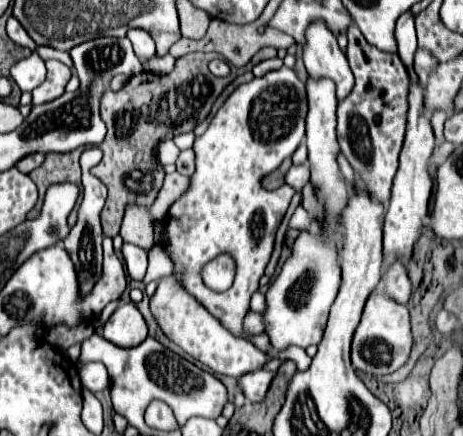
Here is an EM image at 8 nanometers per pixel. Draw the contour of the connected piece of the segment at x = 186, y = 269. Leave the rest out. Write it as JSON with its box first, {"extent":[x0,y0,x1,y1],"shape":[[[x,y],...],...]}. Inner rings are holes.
{"extent":[163,67,311,371],"shape":[[[281,67],[277,71],[269,71],[263,77],[255,77],[249,83],[239,85],[227,101],[219,107],[215,117],[211,119],[207,131],[195,139],[193,151],[195,151],[195,173],[191,177],[189,187],[181,193],[181,197],[171,205],[167,219],[165,219],[165,239],[163,239],[163,249],[173,261],[173,275],[181,279],[183,287],[191,291],[199,299],[199,303],[235,337],[243,337],[251,341],[259,351],[273,355],[275,359],[291,359],[297,365],[297,371],[305,371],[311,365],[311,357],[305,353],[301,347],[291,347],[291,349],[275,349],[265,333],[259,335],[249,335],[243,329],[243,319],[249,313],[249,299],[251,295],[259,289],[259,279],[263,277],[263,271],[269,263],[271,251],[273,251],[273,241],[275,241],[275,231],[281,225],[281,219],[289,207],[289,201],[294,196],[296,190],[288,184],[284,184],[275,191],[265,191],[261,187],[261,179],[277,169],[283,159],[291,157],[293,151],[299,147],[301,139],[305,137],[305,115],[307,115],[307,93],[305,93],[305,83],[299,81],[293,69]],[[227,253],[235,261],[235,283],[223,291],[217,293],[209,289],[203,279],[201,279],[201,269],[207,265],[211,259],[217,255]]]}

